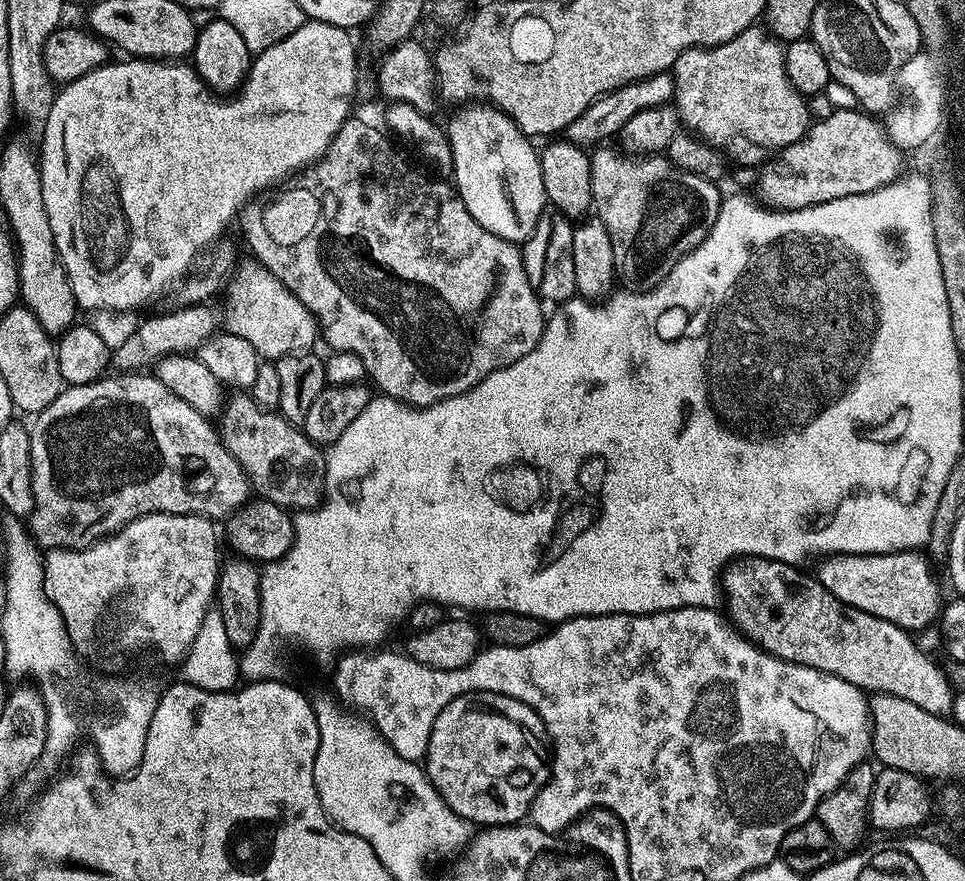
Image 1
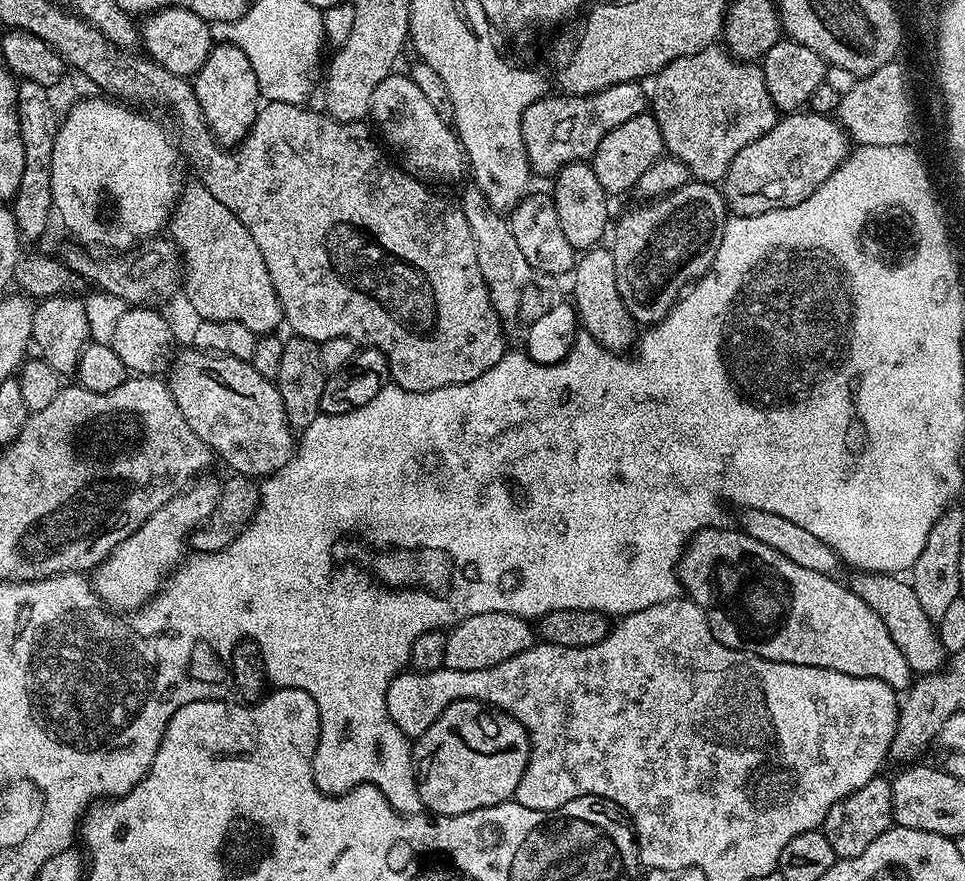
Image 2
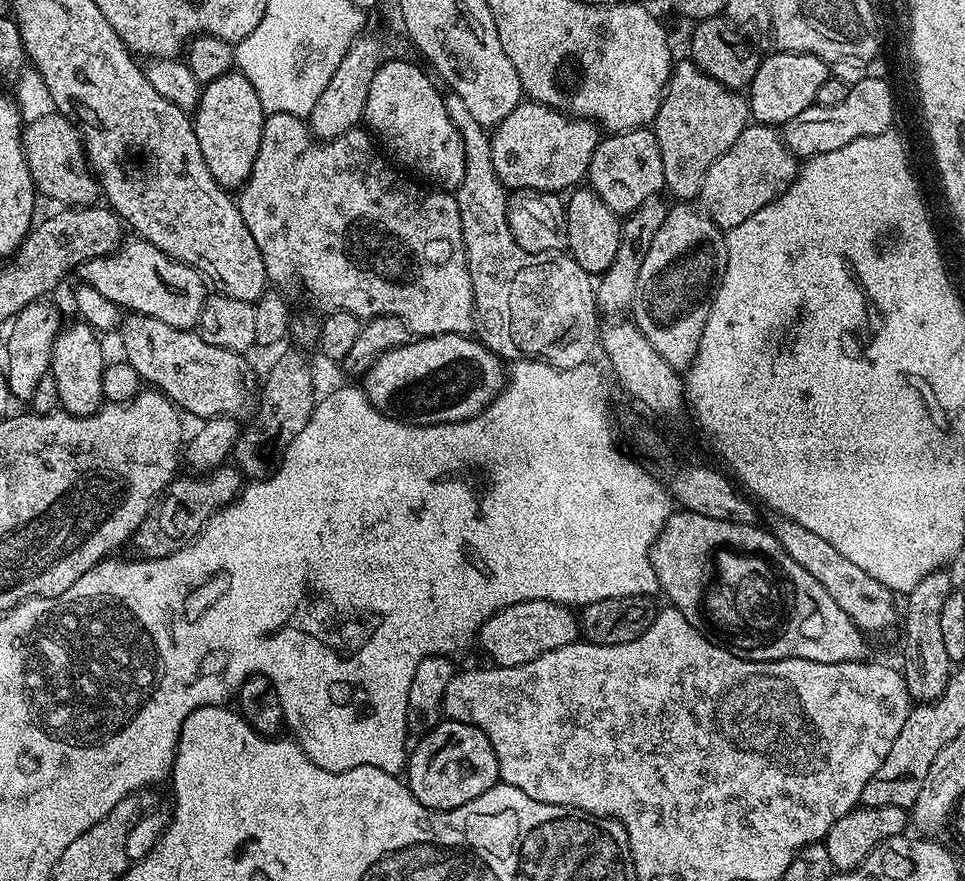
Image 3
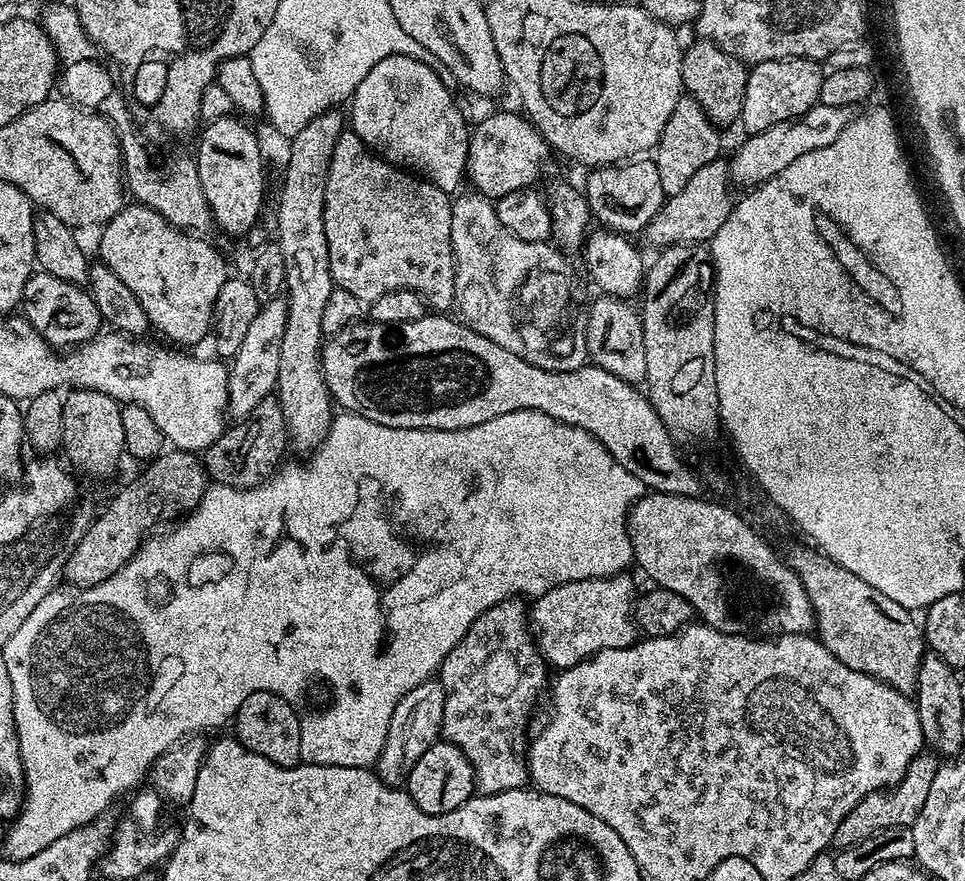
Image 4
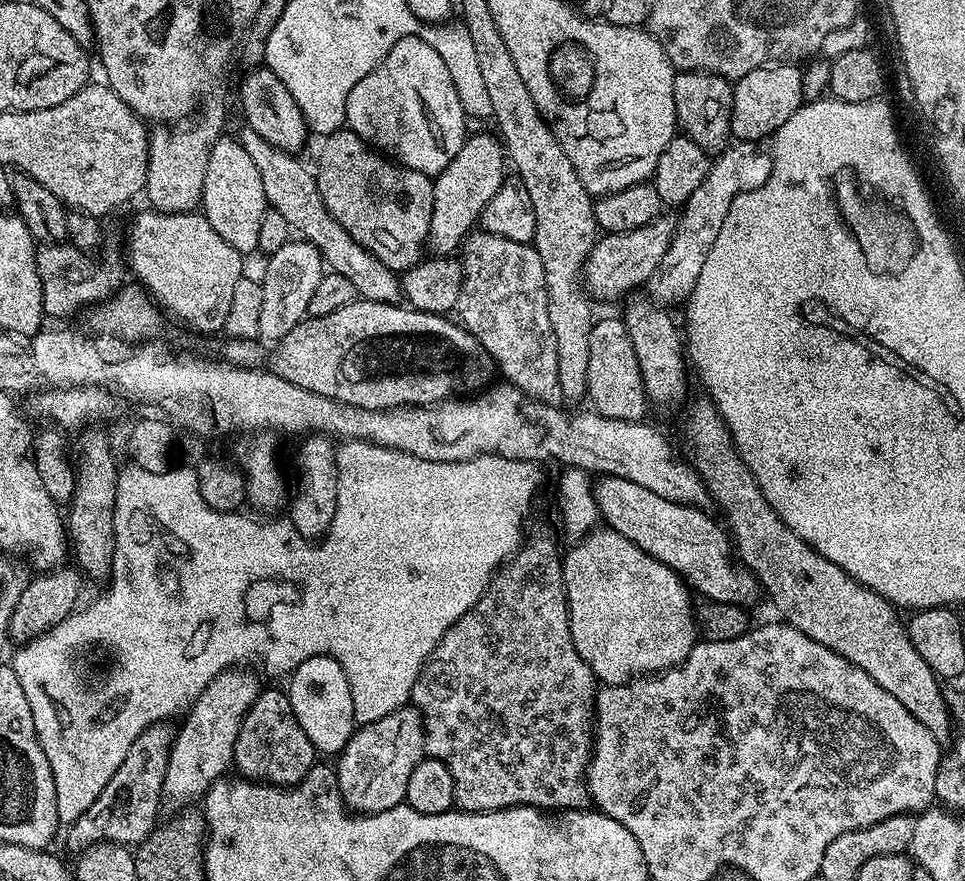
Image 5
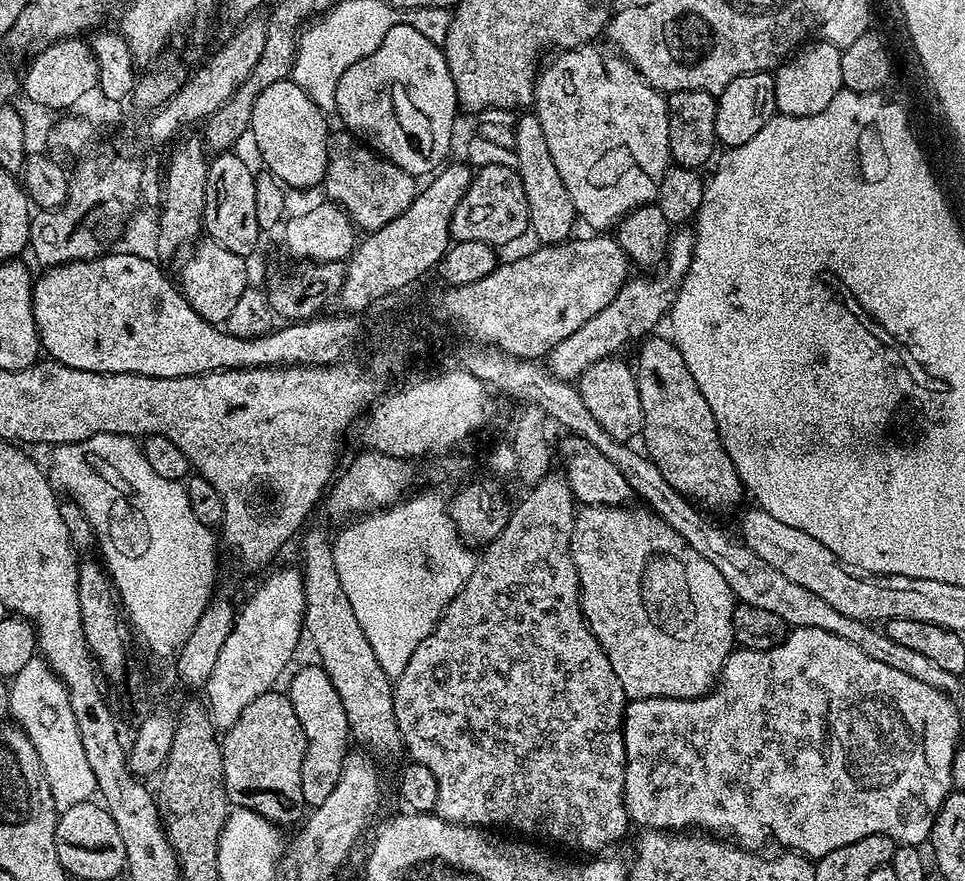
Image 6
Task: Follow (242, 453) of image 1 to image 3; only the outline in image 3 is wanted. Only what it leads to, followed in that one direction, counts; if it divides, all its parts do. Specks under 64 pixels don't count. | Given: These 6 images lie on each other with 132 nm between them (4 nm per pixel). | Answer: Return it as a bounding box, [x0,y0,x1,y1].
[118,313,248,420]

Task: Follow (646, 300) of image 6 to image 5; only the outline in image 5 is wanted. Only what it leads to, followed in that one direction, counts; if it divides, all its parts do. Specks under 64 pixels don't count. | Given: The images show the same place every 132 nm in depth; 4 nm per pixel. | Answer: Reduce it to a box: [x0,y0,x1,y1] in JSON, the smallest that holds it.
[646,142,772,306]

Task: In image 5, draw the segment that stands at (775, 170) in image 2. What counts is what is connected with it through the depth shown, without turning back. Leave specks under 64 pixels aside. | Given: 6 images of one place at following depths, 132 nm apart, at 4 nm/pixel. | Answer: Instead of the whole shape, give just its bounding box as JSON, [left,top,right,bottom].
[582,218,677,300]

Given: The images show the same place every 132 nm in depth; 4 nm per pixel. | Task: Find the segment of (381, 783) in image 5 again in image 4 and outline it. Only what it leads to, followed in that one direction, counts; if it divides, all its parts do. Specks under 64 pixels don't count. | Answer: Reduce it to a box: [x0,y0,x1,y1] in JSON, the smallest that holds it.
[374,679,446,786]

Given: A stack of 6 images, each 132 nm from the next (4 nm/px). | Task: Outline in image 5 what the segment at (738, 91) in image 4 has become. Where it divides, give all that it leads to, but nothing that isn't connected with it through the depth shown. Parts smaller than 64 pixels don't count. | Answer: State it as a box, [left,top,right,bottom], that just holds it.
[674,71,733,154]

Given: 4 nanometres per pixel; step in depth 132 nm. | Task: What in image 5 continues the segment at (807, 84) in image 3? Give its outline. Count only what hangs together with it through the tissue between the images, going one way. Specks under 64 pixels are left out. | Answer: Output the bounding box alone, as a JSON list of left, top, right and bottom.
[732,62,805,142]

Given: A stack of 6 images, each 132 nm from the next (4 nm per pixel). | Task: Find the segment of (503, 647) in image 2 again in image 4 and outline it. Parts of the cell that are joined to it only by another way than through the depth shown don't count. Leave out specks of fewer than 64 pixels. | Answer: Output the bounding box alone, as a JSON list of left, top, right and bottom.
[530,574,638,670]

